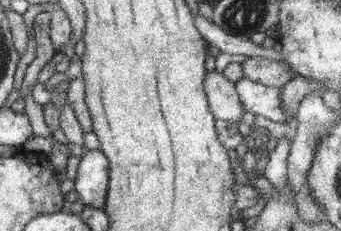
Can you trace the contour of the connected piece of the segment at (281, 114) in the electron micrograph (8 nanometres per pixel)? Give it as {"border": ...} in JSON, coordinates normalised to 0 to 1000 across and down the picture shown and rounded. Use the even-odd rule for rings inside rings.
{"border":[[[721,333],[689,355],[689,377],[721,489],[768,498],[804,528],[848,532],[856,502],[833,485],[824,459],[824,381],[780,372]]]}

